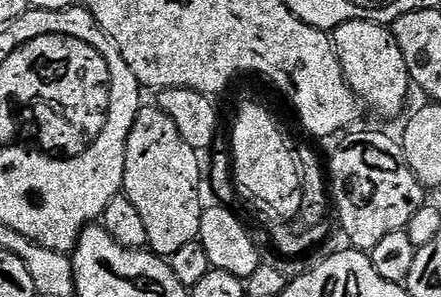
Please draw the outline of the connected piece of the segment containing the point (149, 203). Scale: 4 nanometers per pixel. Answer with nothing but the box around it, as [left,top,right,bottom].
[122,105,205,260]

